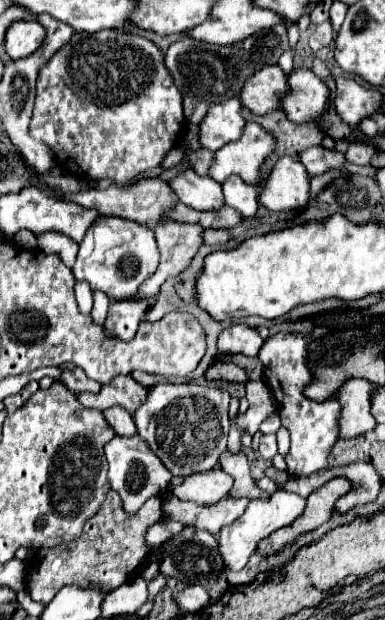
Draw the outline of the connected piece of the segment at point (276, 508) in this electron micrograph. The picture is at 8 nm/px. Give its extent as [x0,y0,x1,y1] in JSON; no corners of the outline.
[217,490,305,570]

